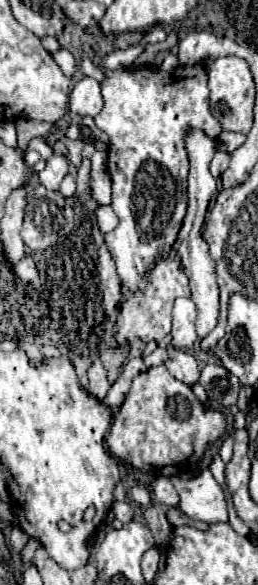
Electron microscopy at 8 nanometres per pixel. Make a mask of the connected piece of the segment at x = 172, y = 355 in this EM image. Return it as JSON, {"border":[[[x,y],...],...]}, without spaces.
{"border":[[[169,348],[169,360],[165,362],[165,368],[169,370],[169,374],[181,382],[185,382],[187,386],[193,386],[199,382],[199,364],[197,360],[183,352],[183,350],[175,350],[175,348]]]}

